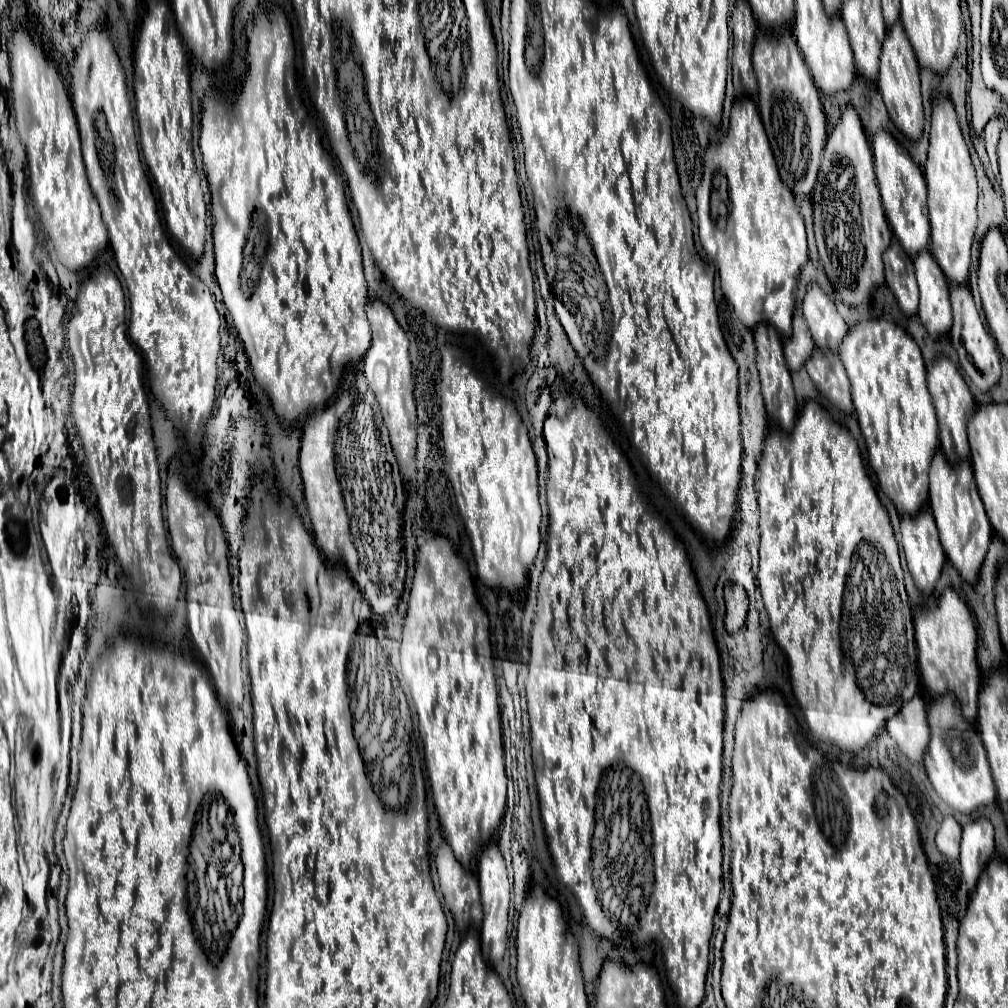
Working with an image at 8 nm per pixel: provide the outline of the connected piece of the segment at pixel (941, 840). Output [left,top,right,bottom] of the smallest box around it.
[936,815,962,859]

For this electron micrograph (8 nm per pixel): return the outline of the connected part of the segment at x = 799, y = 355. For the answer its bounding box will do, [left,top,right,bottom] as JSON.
[784,315,814,371]

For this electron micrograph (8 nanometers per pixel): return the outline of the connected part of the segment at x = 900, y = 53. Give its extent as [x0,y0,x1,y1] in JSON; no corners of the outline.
[878,23,924,139]

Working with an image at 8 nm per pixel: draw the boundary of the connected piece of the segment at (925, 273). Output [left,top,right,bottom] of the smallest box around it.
[914,251,952,337]

